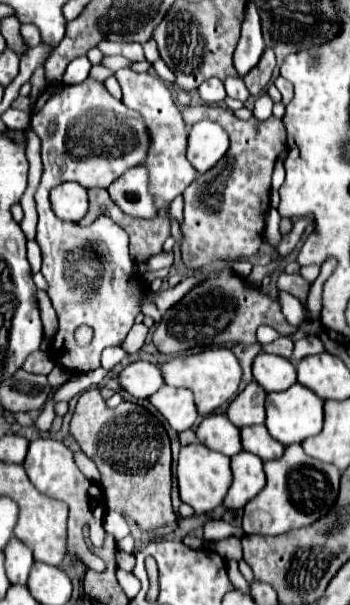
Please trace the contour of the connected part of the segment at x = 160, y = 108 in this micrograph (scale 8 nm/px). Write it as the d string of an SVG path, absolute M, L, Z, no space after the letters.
M130 69L116 71L116 79L122 87L122 103L134 111L138 111L144 119L144 125L148 129L148 151L144 159L144 167L150 175L150 195L154 199L154 205L158 211L168 209L172 199L198 177L198 171L190 165L186 159L186 123L180 115L180 109L174 103L174 97L168 89L168 85L154 73L134 73Z

